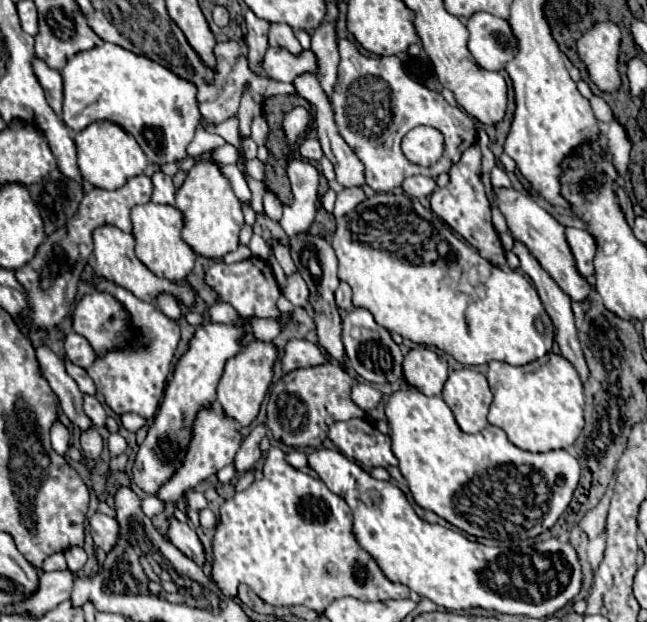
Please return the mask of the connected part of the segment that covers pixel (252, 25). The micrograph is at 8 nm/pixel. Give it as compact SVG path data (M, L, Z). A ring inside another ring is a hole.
M251 10L245 12L245 22L247 22L247 58L249 58L249 68L257 76L265 76L259 64L263 64L263 52L267 52L267 30L269 22L257 18Z

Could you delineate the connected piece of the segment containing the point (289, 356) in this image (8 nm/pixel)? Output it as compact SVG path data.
M289 340L285 346L283 356L283 370L291 372L295 368L309 368L325 364L327 356L323 356L323 350L307 340Z

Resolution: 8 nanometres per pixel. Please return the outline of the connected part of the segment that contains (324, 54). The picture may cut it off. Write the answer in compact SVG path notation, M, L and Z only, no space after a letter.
M325 22L311 34L311 50L317 54L319 60L319 70L317 70L319 84L325 90L325 94L331 96L337 78L337 64L339 64L335 22Z

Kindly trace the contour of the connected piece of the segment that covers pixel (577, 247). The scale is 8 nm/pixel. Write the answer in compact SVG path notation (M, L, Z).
M565 228L565 238L575 258L575 266L579 274L583 278L589 278L593 274L593 256L597 250L595 238L587 230L579 230L579 228Z

